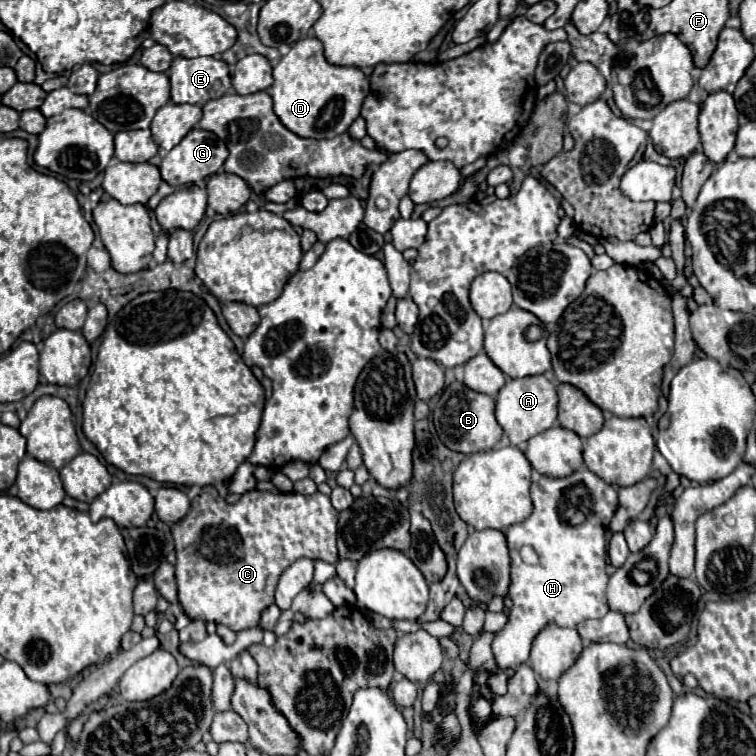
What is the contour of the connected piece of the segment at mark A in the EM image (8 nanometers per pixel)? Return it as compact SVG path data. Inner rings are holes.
M544 376L508 378L496 398L496 420L514 446L548 430L556 422L556 414L558 414L556 388Z

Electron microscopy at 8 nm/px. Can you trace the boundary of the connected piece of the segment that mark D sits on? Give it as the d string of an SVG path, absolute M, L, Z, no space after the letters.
M318 38L298 40L292 50L282 56L282 60L274 66L274 84L268 88L268 94L274 100L274 112L280 122L302 138L334 138L348 130L348 126L360 116L360 106L370 92L370 82L360 68L334 66L326 62L324 48Z

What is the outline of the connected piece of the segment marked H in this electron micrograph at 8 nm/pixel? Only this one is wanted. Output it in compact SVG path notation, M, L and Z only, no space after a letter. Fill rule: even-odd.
M580 468L570 476L564 478L550 478L542 476L530 488L534 512L520 524L512 524L506 530L510 558L512 558L512 584L508 596L512 598L514 606L508 610L506 626L494 634L492 654L500 670L512 670L524 664L530 656L530 646L536 634L550 622L558 626L574 628L576 624L588 618L602 618L610 608L606 604L606 528L618 510L618 494L612 486L608 486L602 478L592 474L588 468ZM532 546L540 560L538 564L524 564L520 558L520 548Z

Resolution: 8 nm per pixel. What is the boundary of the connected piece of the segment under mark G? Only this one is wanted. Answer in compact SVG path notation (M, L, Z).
M194 128L184 136L184 142L180 142L180 146L174 146L160 164L160 174L164 178L164 182L168 182L170 186L180 186L180 184L196 184L200 180L204 180L210 174L216 174L224 160L228 158L228 148L226 144L208 130L200 130Z

